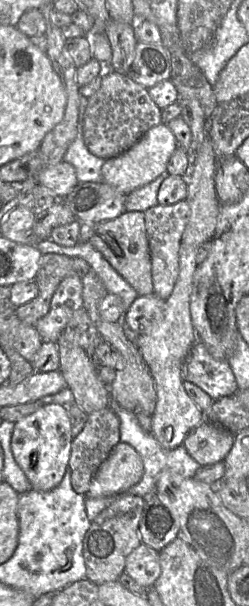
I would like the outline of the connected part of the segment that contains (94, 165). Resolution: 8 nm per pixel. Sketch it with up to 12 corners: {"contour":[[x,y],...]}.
{"contour":[[79,94],[77,134],[63,160],[78,182],[103,182],[105,160],[83,138],[88,98]]}

